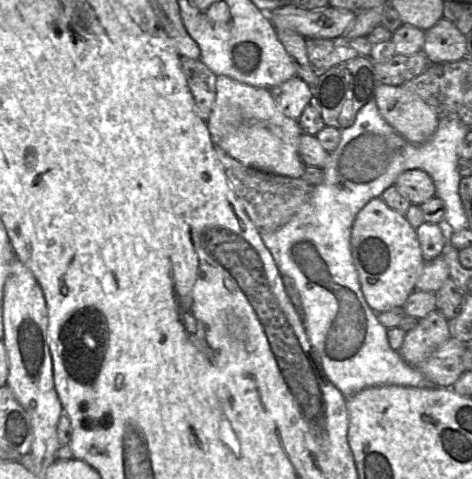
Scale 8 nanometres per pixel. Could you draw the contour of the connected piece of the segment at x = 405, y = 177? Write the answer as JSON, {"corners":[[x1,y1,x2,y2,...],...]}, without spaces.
{"corners":[[421,169,406,170,398,176,394,185,412,204,421,205,436,197,432,178]]}

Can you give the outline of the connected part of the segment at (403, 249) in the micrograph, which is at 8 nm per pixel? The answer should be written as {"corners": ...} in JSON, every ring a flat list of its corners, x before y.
{"corners":[[381,197,371,199,354,220,351,251,362,293,373,311,380,313,402,308,408,296,416,289,425,262,416,229,405,216,390,208]]}

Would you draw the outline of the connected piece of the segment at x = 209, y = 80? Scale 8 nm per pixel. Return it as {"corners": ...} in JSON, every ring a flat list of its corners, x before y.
{"corners":[[180,57,182,71,201,117,207,121,216,97,215,75,201,59]]}

